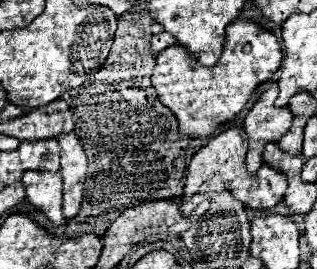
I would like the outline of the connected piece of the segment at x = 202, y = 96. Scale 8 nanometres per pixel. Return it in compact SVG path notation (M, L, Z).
M236 19L226 27L222 57L214 67L196 61L182 45L158 53L152 85L158 99L176 115L178 131L186 137L212 137L220 125L232 121L250 101L258 85L272 79L282 63L282 51L274 33L250 19Z

